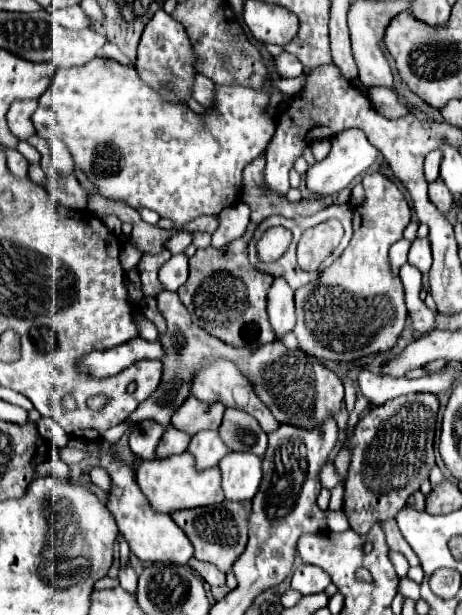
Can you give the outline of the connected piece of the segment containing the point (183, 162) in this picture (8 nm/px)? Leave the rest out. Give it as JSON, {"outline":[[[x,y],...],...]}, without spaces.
{"outline":[[[94,57],[92,61],[88,61],[86,65],[80,67],[70,67],[70,69],[56,69],[54,81],[48,87],[48,91],[38,100],[38,111],[34,111],[32,115],[32,123],[36,129],[36,134],[44,139],[52,139],[58,137],[64,141],[64,145],[68,147],[76,167],[82,169],[84,175],[88,175],[88,179],[92,181],[92,185],[98,189],[98,195],[104,199],[120,199],[124,203],[128,203],[134,209],[140,207],[148,207],[156,213],[160,213],[160,217],[168,217],[176,223],[176,227],[182,227],[184,223],[200,217],[200,215],[218,215],[224,207],[230,207],[232,203],[236,203],[240,199],[240,189],[242,189],[242,169],[256,159],[262,151],[266,151],[276,125],[274,121],[264,113],[266,105],[268,105],[268,91],[254,91],[248,87],[240,87],[240,85],[232,85],[232,87],[216,87],[216,107],[208,111],[208,115],[198,115],[192,109],[188,109],[186,105],[174,105],[168,103],[164,99],[160,99],[160,95],[156,91],[152,91],[136,73],[136,69],[132,65],[122,65],[116,59],[110,57]]]}

